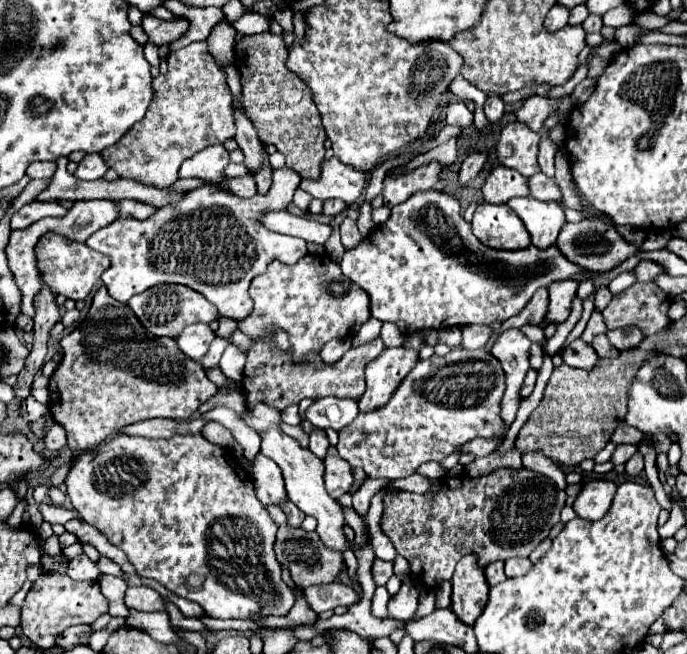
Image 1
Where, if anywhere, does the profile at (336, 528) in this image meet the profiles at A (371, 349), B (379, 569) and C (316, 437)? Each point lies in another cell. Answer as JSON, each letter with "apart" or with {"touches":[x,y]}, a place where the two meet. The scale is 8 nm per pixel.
{"A":{"touches":[263,403]},"B":"apart","C":{"touches":[315,455]}}

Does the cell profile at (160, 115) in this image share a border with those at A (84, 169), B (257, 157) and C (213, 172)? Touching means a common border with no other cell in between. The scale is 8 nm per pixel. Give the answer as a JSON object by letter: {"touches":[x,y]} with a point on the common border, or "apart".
{"A":{"touches":[103,160]},"B":{"touches":[234,122]},"C":{"touches":[196,153]}}

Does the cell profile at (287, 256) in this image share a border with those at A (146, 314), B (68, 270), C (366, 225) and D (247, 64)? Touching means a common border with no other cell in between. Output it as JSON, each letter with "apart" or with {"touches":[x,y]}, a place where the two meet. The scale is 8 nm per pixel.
{"A":{"touches":[181,285]},"B":{"touches":[101,253]},"C":"apart","D":{"touches":[294,170]}}

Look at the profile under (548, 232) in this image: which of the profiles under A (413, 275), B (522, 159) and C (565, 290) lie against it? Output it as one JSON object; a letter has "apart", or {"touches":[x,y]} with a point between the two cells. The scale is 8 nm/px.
{"A":{"touches":[541,248]},"B":"apart","C":"apart"}

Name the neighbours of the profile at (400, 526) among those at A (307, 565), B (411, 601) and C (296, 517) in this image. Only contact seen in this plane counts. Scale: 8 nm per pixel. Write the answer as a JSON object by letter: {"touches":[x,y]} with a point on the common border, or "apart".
{"A":"apart","B":{"touches":[415,583]},"C":"apart"}

